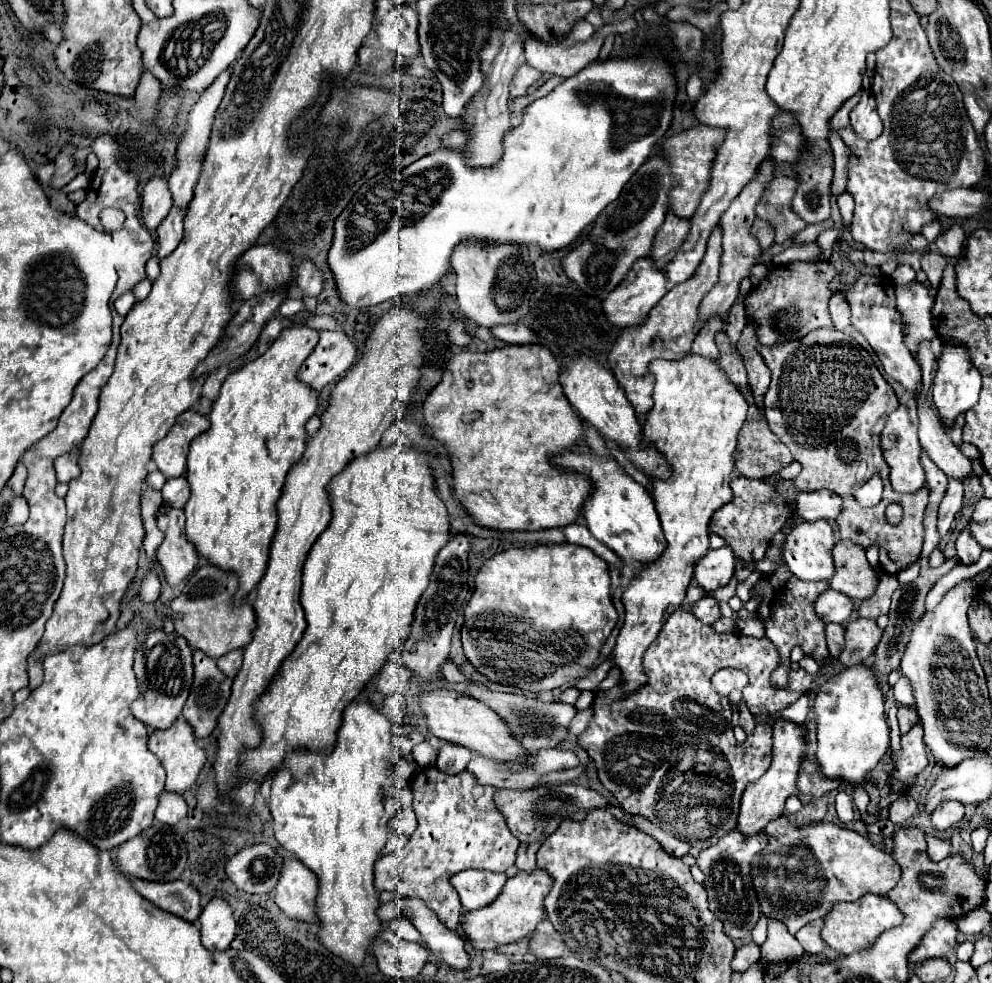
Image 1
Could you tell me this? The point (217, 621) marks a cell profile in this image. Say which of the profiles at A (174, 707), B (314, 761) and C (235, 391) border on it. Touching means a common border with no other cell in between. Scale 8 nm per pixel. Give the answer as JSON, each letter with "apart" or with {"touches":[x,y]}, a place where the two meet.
{"A":{"touches":[185,639]},"B":"apart","C":{"touches":[237,583]}}

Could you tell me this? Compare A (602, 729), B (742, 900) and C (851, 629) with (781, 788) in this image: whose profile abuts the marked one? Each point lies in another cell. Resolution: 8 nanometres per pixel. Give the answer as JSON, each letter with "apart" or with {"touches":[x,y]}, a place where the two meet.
{"A":{"touches":[757,778]},"B":{"touches":[746,835]},"C":"apart"}

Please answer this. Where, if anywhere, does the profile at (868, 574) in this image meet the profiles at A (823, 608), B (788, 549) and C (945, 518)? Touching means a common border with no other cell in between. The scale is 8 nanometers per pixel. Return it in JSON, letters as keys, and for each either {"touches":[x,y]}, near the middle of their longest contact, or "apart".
{"A":{"touches":[841,592]},"B":{"touches":[833,562]},"C":"apart"}

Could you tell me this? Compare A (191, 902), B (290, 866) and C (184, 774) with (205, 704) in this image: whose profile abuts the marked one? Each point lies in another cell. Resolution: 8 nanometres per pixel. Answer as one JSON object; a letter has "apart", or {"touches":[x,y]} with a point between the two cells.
{"A":"apart","B":"apart","C":{"touches":[190,726]}}

